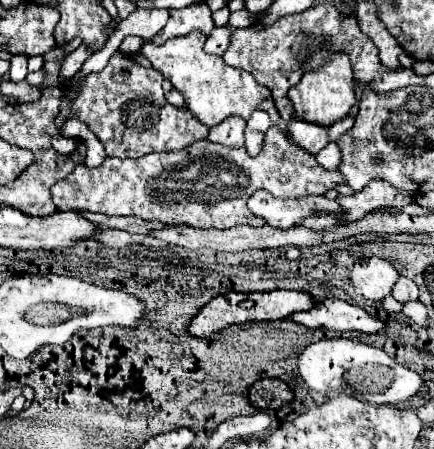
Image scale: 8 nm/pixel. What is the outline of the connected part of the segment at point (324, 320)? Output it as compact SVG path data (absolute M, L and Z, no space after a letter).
M325 298L317 300L311 310L303 312L293 312L289 320L303 324L307 328L325 328L333 332L365 332L365 334L375 334L385 328L385 324L371 314L367 314L363 308L347 304L337 298Z

